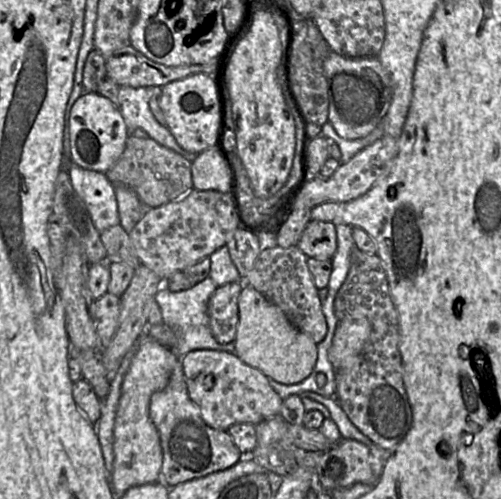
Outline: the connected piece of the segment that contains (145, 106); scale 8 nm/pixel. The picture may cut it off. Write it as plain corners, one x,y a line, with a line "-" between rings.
119,87
120,112
126,123
128,136
132,135
136,129
142,129
160,145
175,151
188,161
193,162
198,154
185,151
177,143
169,129
166,126
162,126
155,119
149,107
151,95
152,87

